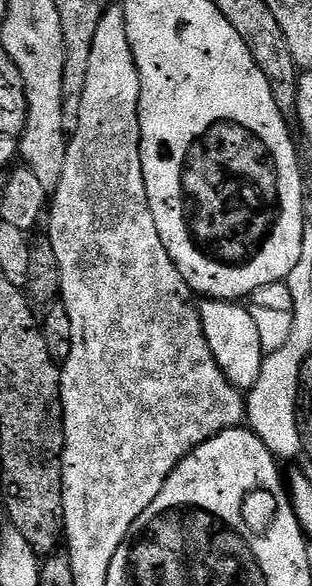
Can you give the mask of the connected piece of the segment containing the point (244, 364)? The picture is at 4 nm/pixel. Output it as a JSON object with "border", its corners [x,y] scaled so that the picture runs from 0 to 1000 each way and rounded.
{"border":[[[660,509],[641,519],[638,529],[651,565],[696,621],[747,657],[776,671],[795,671],[817,657],[817,650],[830,650],[830,630],[853,609],[843,589],[830,582],[827,556],[817,555],[795,522],[731,510]]]}

